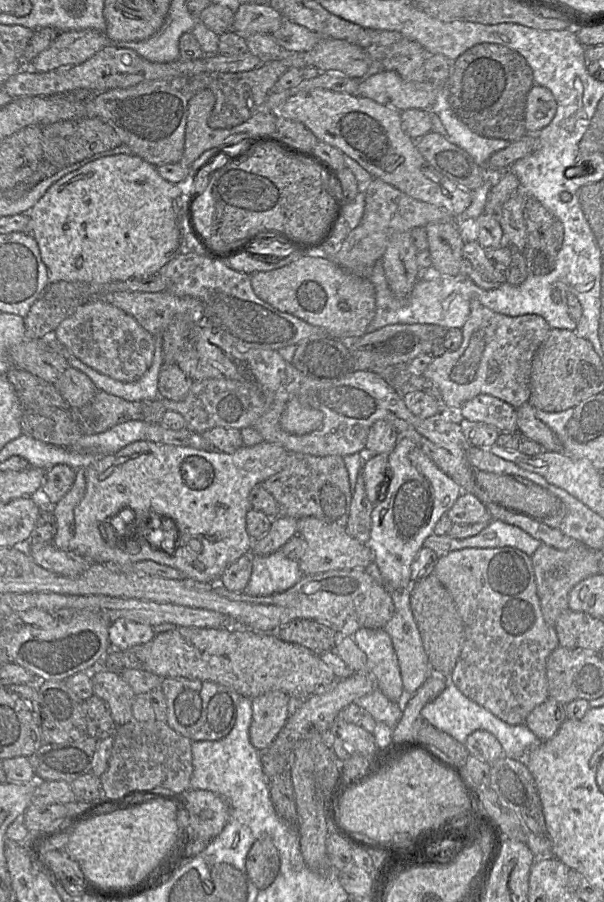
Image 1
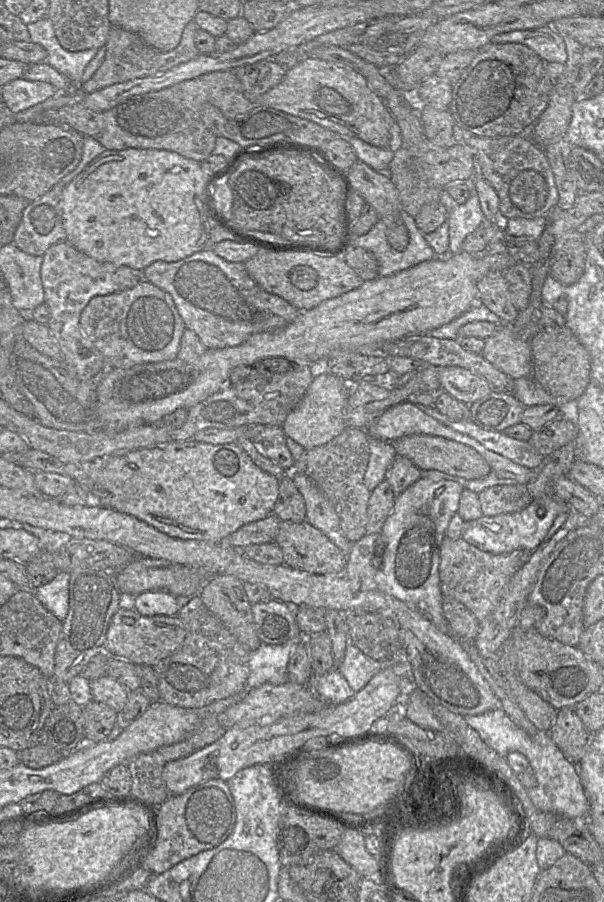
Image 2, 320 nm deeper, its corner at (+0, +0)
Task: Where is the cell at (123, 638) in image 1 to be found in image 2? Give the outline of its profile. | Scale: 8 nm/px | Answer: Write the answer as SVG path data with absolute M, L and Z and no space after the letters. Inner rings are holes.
M165 590L145 591L134 597L132 608L143 616L176 616L177 598Z

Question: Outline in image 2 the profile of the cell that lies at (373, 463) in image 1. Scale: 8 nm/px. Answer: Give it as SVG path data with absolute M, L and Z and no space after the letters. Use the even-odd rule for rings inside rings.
M383 480L371 491L367 505L366 534L380 534L393 510L396 495L392 486Z

